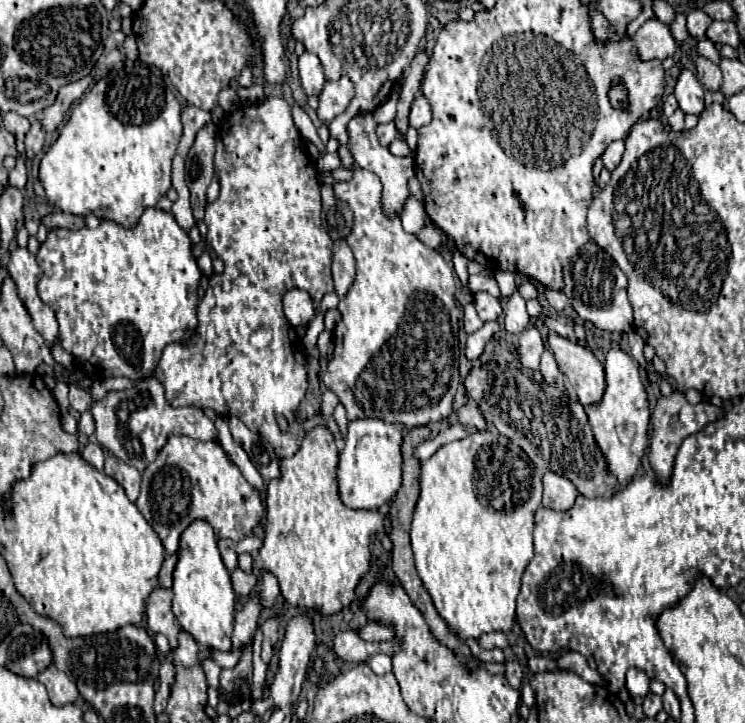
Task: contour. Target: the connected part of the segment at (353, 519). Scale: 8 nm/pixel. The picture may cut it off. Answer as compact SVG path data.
M314 428L300 444L300 450L280 462L280 478L272 480L266 488L266 538L254 568L258 572L272 572L278 578L284 600L300 610L314 610L322 616L340 612L354 602L354 590L370 568L370 542L372 534L380 534L386 528L386 516L378 510L352 510L346 508L338 496L338 448L328 428Z

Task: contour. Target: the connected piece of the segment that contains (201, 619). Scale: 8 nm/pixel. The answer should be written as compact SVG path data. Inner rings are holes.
M204 520L192 522L180 538L178 564L174 568L174 600L172 612L178 626L194 636L198 644L210 650L230 652L232 650L232 628L236 614L236 594L230 582L230 572L226 570L214 532Z

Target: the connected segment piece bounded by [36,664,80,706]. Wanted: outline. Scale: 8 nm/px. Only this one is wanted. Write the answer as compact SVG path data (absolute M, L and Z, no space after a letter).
M54 664L48 666L46 670L42 670L36 680L46 686L50 702L54 706L64 706L64 704L76 702L76 698L80 696L76 684L64 672L60 672L58 668L54 668Z

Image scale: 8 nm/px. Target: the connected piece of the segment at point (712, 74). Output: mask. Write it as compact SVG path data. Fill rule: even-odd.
M698 58L698 68L696 68L696 74L698 74L698 82L710 90L710 92L718 92L720 86L722 86L722 72L716 64L712 64L708 58Z

